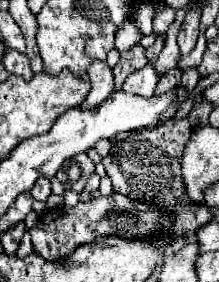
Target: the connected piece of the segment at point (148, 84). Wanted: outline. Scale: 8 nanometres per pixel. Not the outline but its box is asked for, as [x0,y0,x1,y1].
[123,64,159,98]

